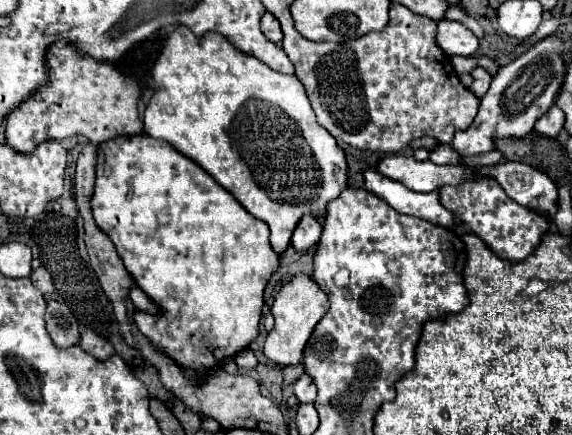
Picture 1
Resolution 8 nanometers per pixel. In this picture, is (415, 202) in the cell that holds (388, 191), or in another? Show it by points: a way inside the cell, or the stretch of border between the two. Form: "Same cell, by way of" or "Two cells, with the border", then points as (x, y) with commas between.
Same cell, by way of (402, 197)

